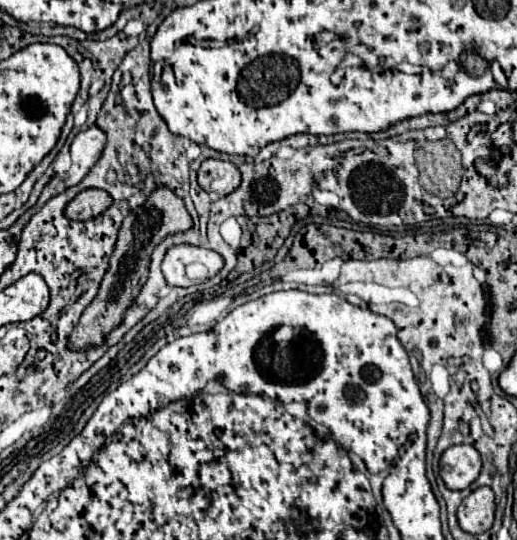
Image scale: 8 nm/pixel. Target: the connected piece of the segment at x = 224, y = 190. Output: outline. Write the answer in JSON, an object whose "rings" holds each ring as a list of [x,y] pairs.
{"rings":[[[206,159],[198,171],[198,183],[204,191],[214,191],[218,195],[228,195],[240,185],[240,171],[230,161]]]}

